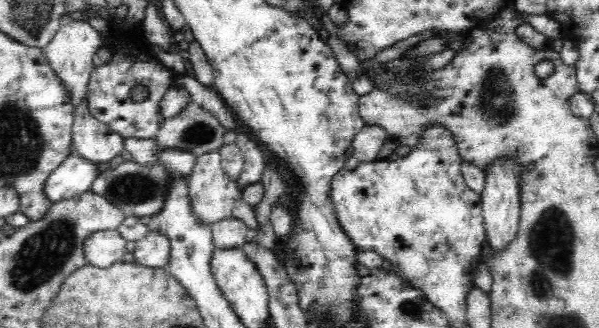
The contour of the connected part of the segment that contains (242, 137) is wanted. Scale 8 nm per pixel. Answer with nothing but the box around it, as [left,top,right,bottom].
[234,123,266,188]

